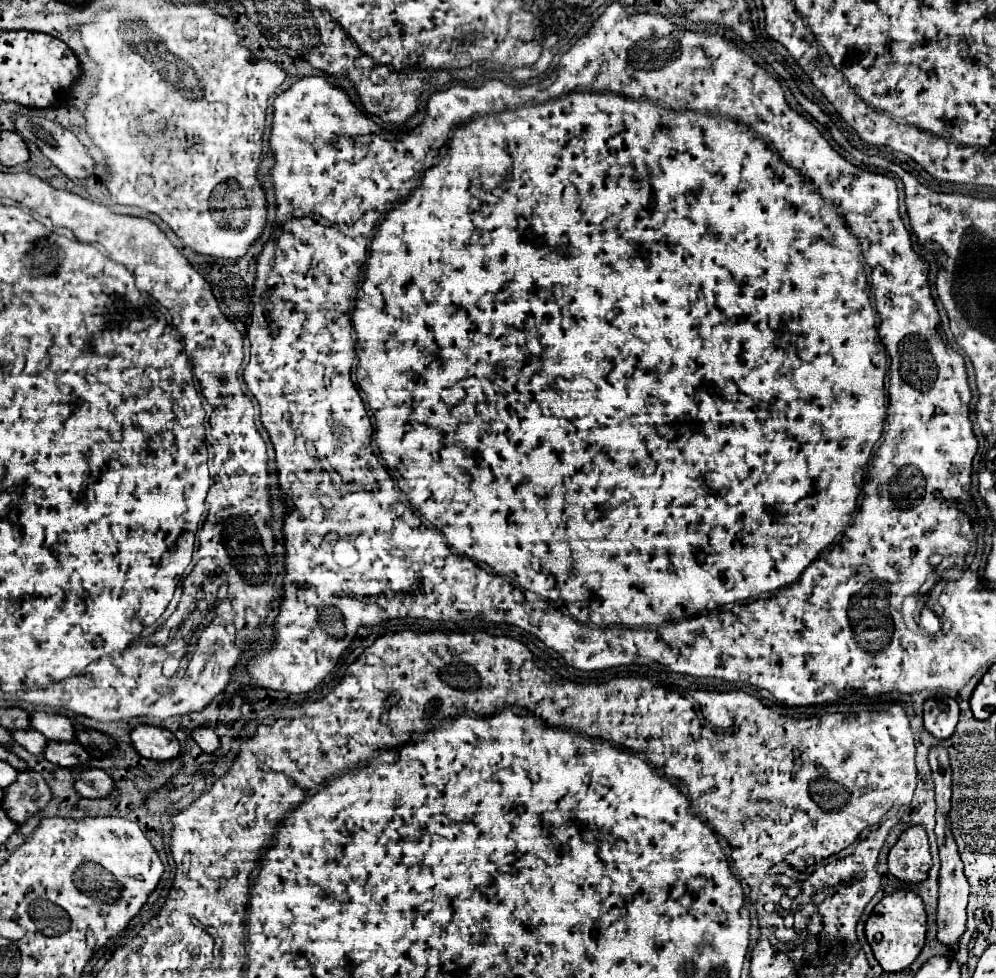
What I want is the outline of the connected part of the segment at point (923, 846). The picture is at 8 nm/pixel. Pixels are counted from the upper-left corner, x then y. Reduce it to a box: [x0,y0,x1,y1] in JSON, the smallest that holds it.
[888,826,932,882]

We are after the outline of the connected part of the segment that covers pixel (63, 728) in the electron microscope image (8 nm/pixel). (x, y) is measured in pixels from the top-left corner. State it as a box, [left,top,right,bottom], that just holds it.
[30,712,76,740]

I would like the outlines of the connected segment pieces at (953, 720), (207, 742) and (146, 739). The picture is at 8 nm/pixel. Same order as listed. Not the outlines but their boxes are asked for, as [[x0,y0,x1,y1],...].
[[924,698,958,740],[192,728,220,752],[130,724,180,760]]

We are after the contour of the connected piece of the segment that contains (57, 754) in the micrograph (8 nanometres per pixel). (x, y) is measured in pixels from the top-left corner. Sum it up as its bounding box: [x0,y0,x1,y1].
[44,742,90,766]

